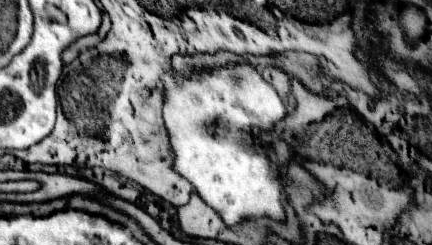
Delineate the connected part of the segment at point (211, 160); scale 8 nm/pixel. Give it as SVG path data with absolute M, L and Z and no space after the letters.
M228 66L220 70L206 70L198 78L184 76L164 76L166 86L166 106L164 106L164 122L170 134L170 144L174 148L174 166L176 170L194 184L196 192L204 198L208 206L222 214L228 226L234 226L242 218L250 216L272 216L282 220L284 210L280 204L282 184L272 174L272 164L266 156L256 154L252 128L268 128L268 124L278 122L284 114L284 102L276 94L276 90L266 84L260 74L252 66Z

